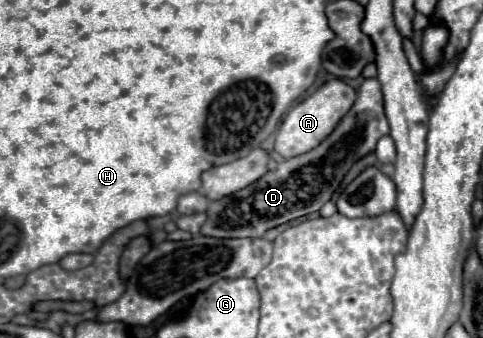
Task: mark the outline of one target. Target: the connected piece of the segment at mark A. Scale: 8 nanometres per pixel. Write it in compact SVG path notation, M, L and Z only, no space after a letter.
M341 79L327 81L313 95L309 95L301 103L297 103L287 113L287 117L281 121L281 127L275 137L275 151L279 155L283 155L285 159L291 159L295 155L303 155L303 153L315 149L337 127L337 123L343 119L343 115L353 107L355 99L357 99L355 89L351 85L347 85L345 81L341 81Z

